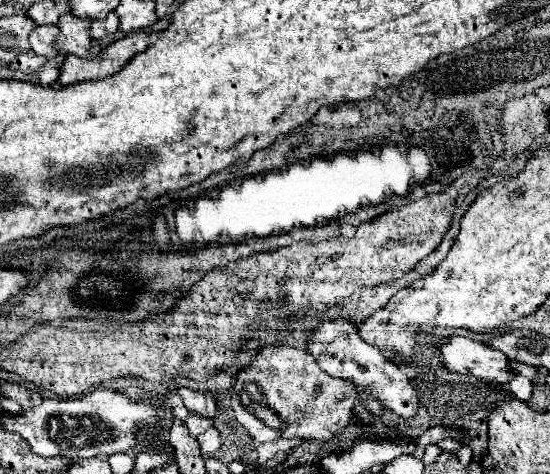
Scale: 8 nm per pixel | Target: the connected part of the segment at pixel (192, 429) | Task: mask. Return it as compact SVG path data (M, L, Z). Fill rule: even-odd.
M190 413L190 419L186 421L186 429L188 429L188 433L190 433L192 437L198 437L198 435L204 433L210 425L212 425L210 419L198 417L198 415L194 415L194 413Z

